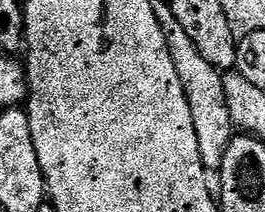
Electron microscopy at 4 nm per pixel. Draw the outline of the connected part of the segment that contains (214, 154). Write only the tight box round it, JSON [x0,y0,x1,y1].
[163,17,234,172]

